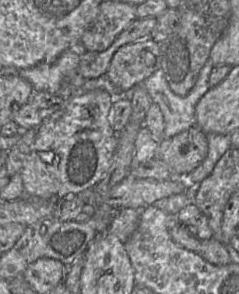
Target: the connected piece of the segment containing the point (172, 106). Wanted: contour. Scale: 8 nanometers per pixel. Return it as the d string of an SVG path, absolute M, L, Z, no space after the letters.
M207 59L201 68L197 80L185 96L175 94L169 87L162 68L158 68L143 84L153 103L156 103L163 114L164 136L168 138L195 125L195 107L199 99L210 88L208 80L213 67Z

